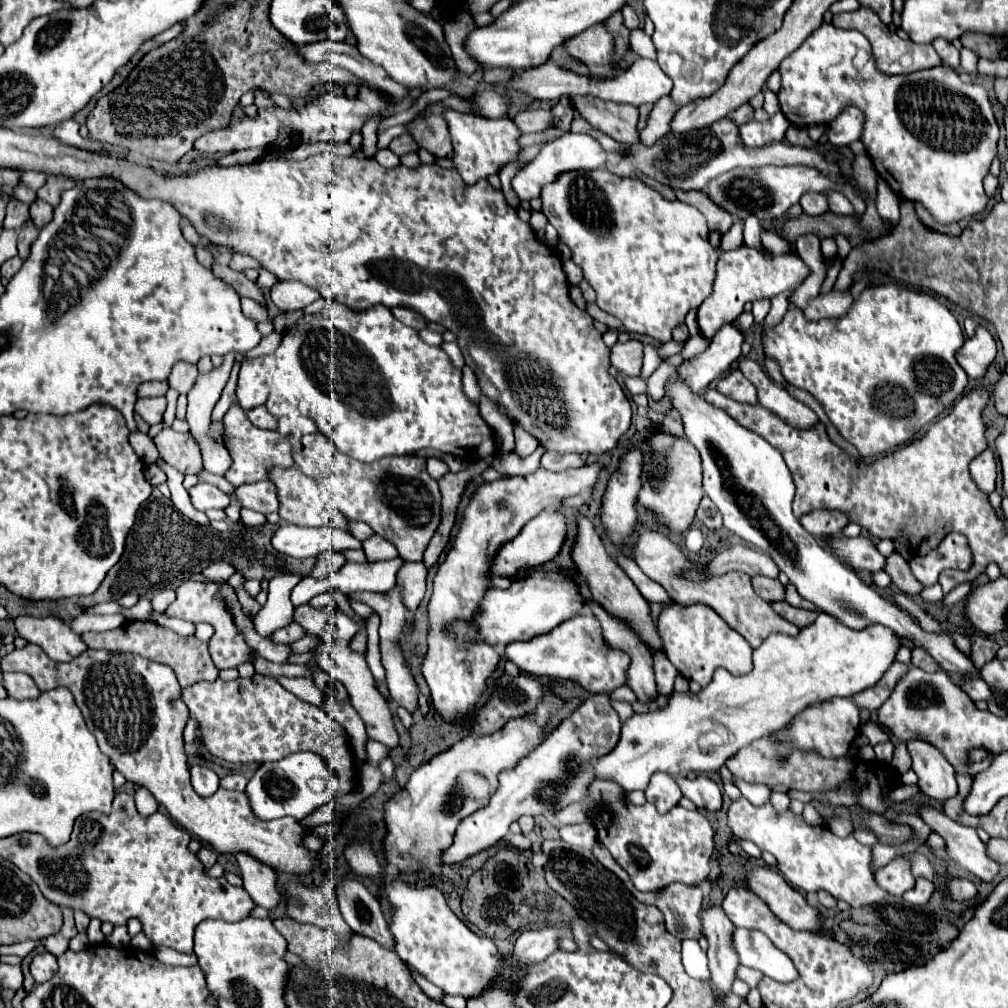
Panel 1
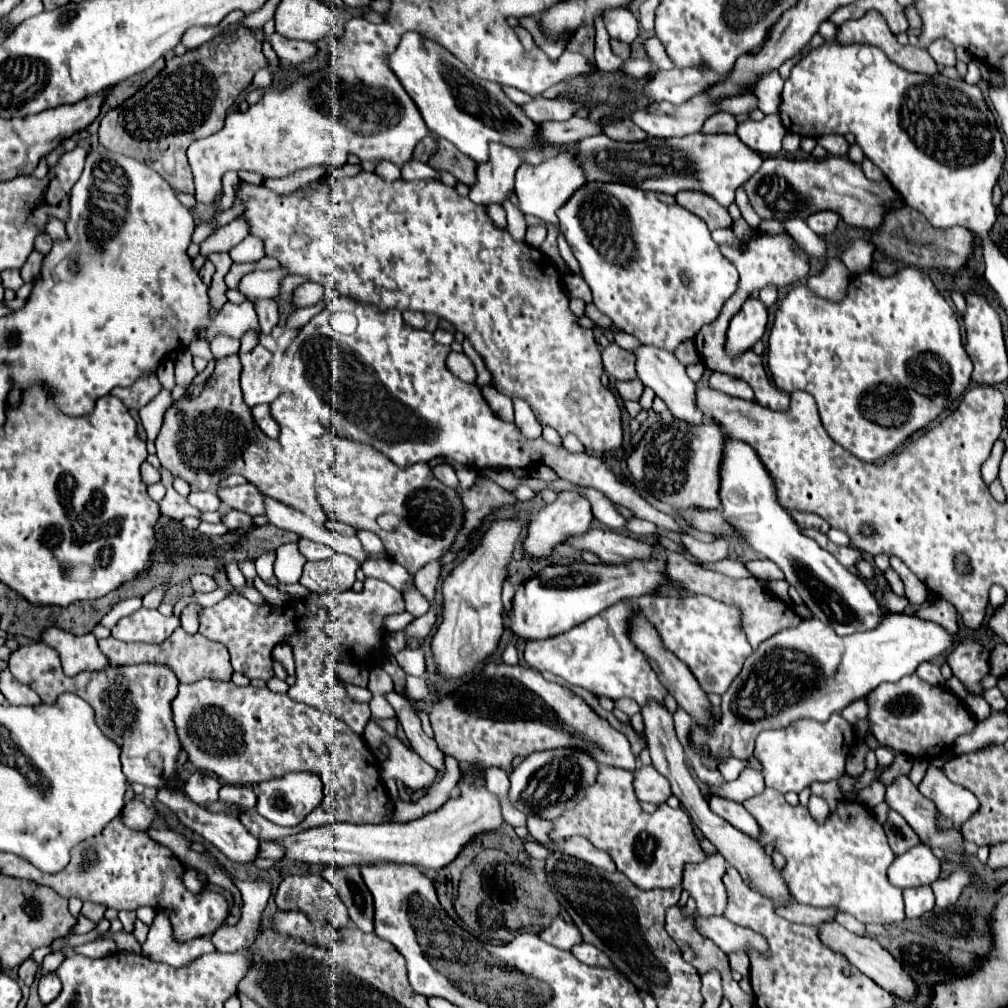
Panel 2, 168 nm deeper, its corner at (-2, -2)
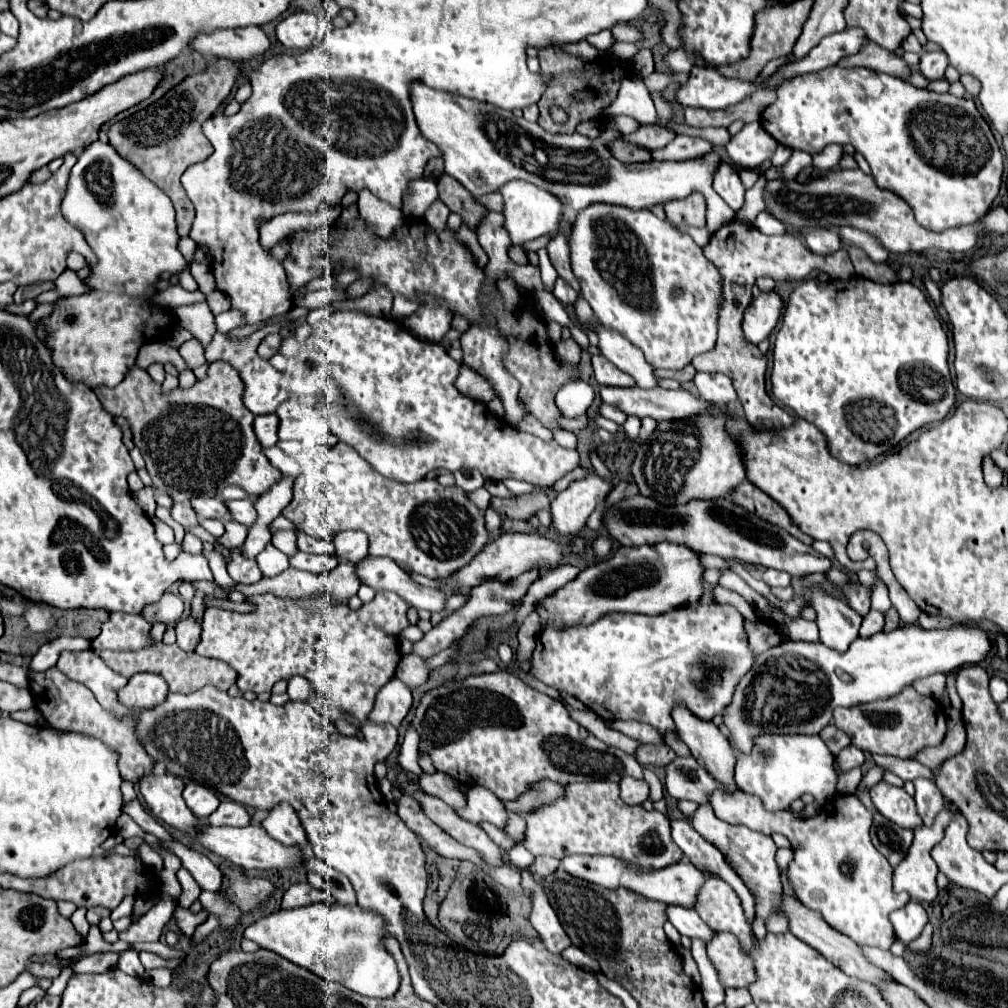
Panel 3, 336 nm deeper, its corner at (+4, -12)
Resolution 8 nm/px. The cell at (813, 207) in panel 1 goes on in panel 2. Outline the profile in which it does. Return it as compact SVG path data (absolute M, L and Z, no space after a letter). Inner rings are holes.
M824 210L824 212L812 214L812 216L806 220L806 224L812 228L812 232L816 232L818 236L824 238L824 236L830 236L830 234L836 230L838 220L840 220L840 216L836 216L836 212Z

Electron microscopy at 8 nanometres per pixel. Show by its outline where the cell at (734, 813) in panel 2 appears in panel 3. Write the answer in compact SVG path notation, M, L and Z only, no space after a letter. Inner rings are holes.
M702 804L696 810L696 814L692 816L692 826L698 834L702 834L714 846L720 846L720 850L726 854L730 866L736 868L738 876L744 880L748 890L754 894L756 914L766 920L768 932L786 932L786 918L778 918L778 914L774 914L774 906L778 906L778 898L782 896L780 870L774 860L774 854L778 850L774 840L770 836L766 836L762 832L754 832L746 826L730 826L728 822L718 820L710 804Z

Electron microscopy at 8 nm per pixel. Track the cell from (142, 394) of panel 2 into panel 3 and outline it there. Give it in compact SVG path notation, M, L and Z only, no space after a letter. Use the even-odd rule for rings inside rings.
M212 362L208 366L208 376L198 380L190 390L172 390L170 394L162 394L160 384L156 384L146 370L134 366L128 378L124 378L114 388L98 388L96 396L102 408L114 416L124 416L130 422L134 444L142 450L146 460L146 470L152 476L154 488L174 498L174 502L186 502L196 496L212 496L220 494L228 484L240 486L252 498L268 492L276 482L282 480L282 472L272 466L272 462L264 456L264 448L260 446L256 434L252 432L254 414L250 414L242 406L242 380L238 372L228 362Z

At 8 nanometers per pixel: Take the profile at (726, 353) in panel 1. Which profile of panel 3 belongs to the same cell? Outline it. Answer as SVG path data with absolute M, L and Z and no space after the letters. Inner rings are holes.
M760 294L756 296L744 312L742 332L750 344L760 344L774 330L782 314L782 302L778 294Z

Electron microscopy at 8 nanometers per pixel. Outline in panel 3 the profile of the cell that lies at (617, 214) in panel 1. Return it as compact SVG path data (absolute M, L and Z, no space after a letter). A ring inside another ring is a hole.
M592 204L584 210L580 210L574 218L574 222L570 224L570 232L568 232L568 244L570 244L570 262L572 262L572 270L574 276L580 282L580 292L584 296L584 300L592 306L598 322L604 328L610 328L618 334L622 334L626 340L630 340L634 346L638 346L644 354L646 360L650 364L654 364L654 368L668 368L668 370L680 370L686 364L690 364L690 360L702 352L708 352L714 348L716 342L716 330L718 330L718 314L722 308L722 274L718 268L712 266L712 262L706 260L702 248L680 228L672 226L668 220L658 220L648 208L644 210L630 210L626 206L614 206L614 204Z

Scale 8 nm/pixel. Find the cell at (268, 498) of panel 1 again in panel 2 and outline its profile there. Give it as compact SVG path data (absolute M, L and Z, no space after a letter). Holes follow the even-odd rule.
M250 482L242 484L242 486L234 486L234 488L218 488L216 494L220 496L220 502L224 508L240 510L240 512L246 512L250 516L264 514L262 494Z

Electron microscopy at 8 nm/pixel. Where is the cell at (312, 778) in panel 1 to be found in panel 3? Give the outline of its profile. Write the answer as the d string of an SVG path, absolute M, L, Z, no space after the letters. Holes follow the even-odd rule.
M288 802L276 804L268 812L268 816L262 820L260 826L268 832L268 836L272 836L274 840L278 840L282 844L288 844L288 846L298 844L302 848L308 846L304 828L298 820L298 812Z

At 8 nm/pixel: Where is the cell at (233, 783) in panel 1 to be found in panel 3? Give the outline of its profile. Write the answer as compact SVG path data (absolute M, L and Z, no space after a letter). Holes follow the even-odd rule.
M226 800L208 816L208 822L212 826L248 826L250 814L242 804Z

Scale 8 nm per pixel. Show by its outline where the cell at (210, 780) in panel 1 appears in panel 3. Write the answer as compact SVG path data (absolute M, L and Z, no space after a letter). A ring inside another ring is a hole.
M190 782L184 788L184 800L186 800L188 808L200 818L210 816L220 804L220 800L218 800L218 796L216 796L216 792L212 788L196 784L196 782Z

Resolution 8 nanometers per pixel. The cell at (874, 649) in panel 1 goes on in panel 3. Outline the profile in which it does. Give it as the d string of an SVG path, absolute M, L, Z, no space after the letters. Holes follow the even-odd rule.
M904 624L890 632L878 632L868 638L856 638L850 648L840 654L830 650L822 642L796 642L784 640L782 644L756 656L752 670L740 678L732 702L726 706L722 720L730 730L732 748L736 756L750 754L754 738L762 734L818 734L826 724L832 722L832 710L838 706L858 706L872 700L886 700L902 692L914 680L942 672L948 674L964 664L978 664L986 658L990 650L988 634L978 626L952 626L946 630L926 630L918 624ZM840 672L846 672L852 680L844 682Z

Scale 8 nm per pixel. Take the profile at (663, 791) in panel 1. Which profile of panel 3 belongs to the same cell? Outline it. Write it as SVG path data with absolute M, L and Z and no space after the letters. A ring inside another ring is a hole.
M626 776L620 780L620 798L626 802L626 804L644 804L648 798L650 798L650 788L644 780L638 780L638 778L632 778L632 776Z

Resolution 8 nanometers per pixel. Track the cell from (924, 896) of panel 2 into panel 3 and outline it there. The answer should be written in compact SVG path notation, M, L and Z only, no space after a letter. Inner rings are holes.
M910 900L904 908L894 910L894 914L890 914L890 920L894 922L896 936L904 944L908 944L920 936L920 932L924 930L924 924L928 922L928 914L920 902Z

